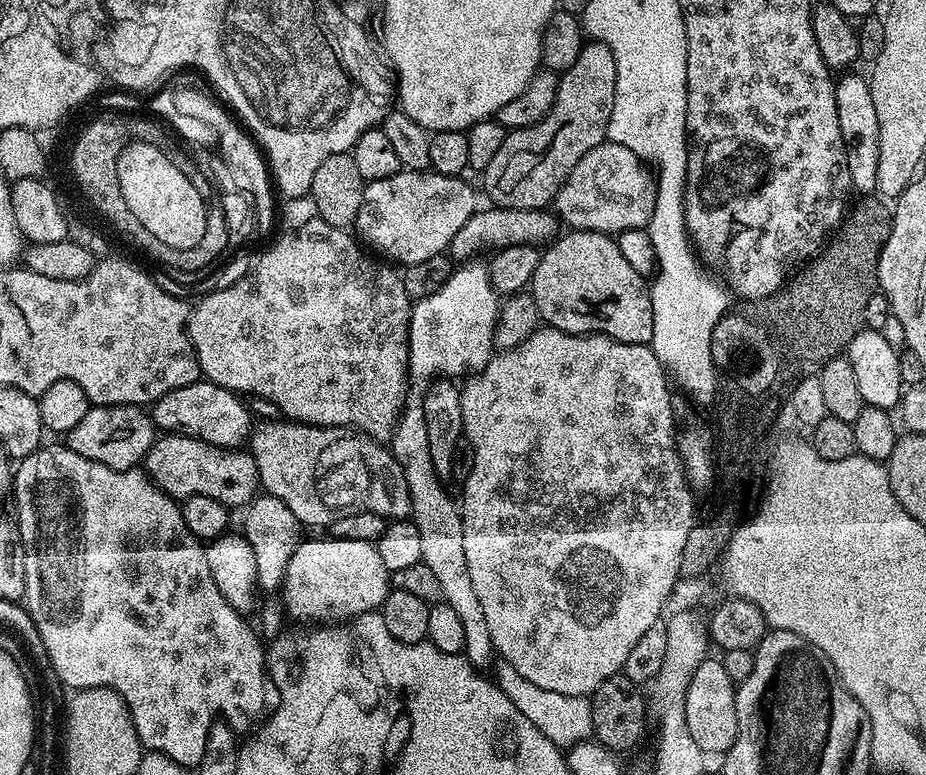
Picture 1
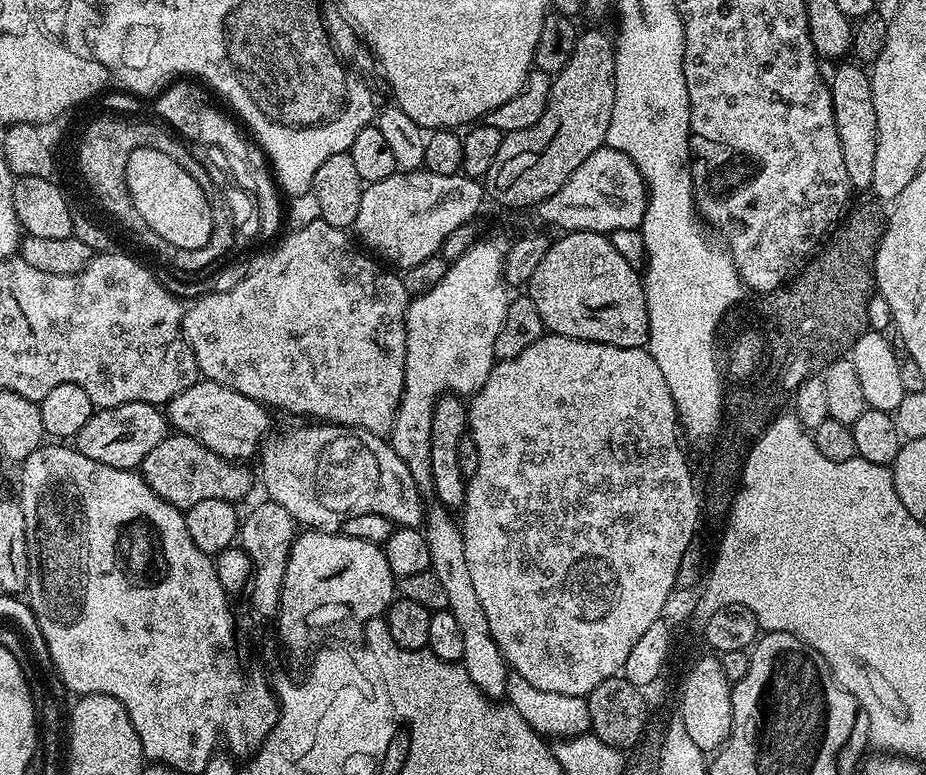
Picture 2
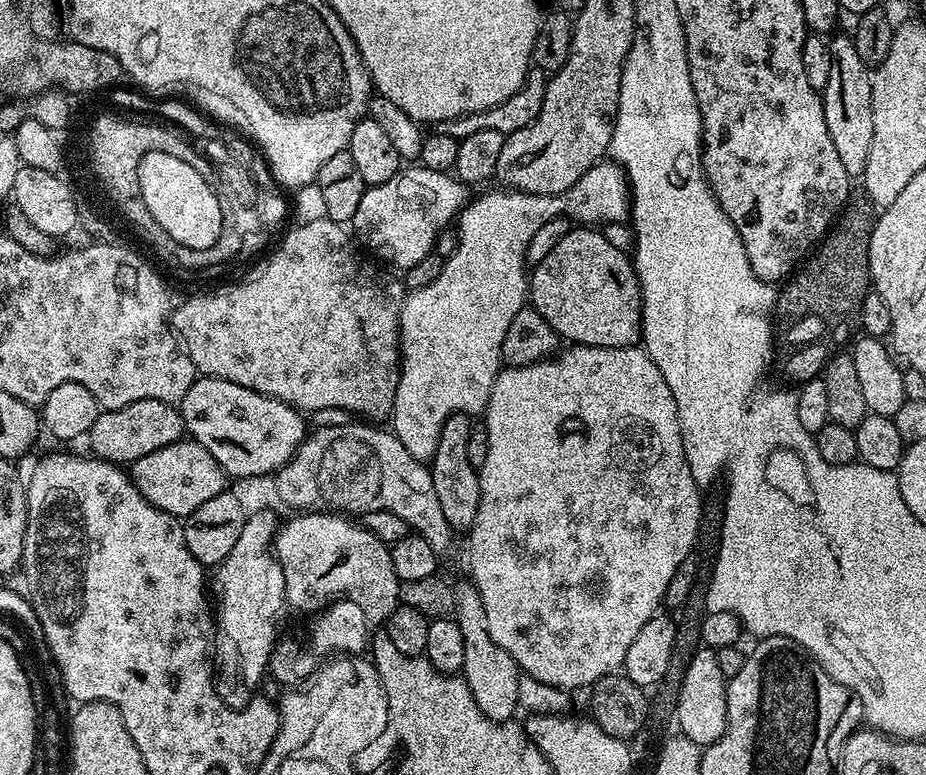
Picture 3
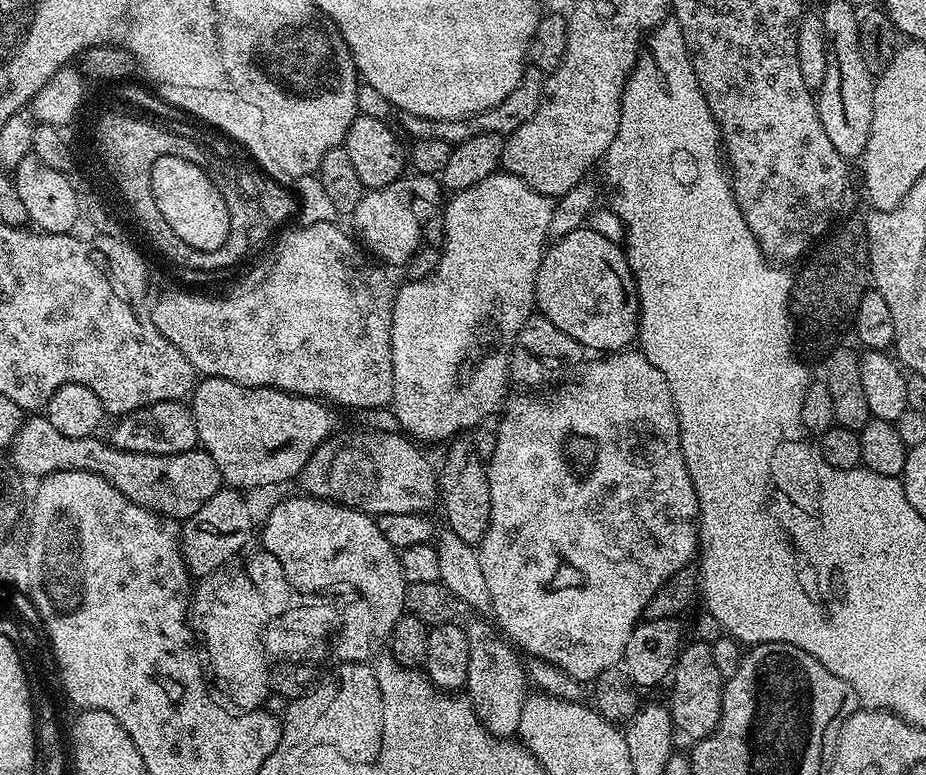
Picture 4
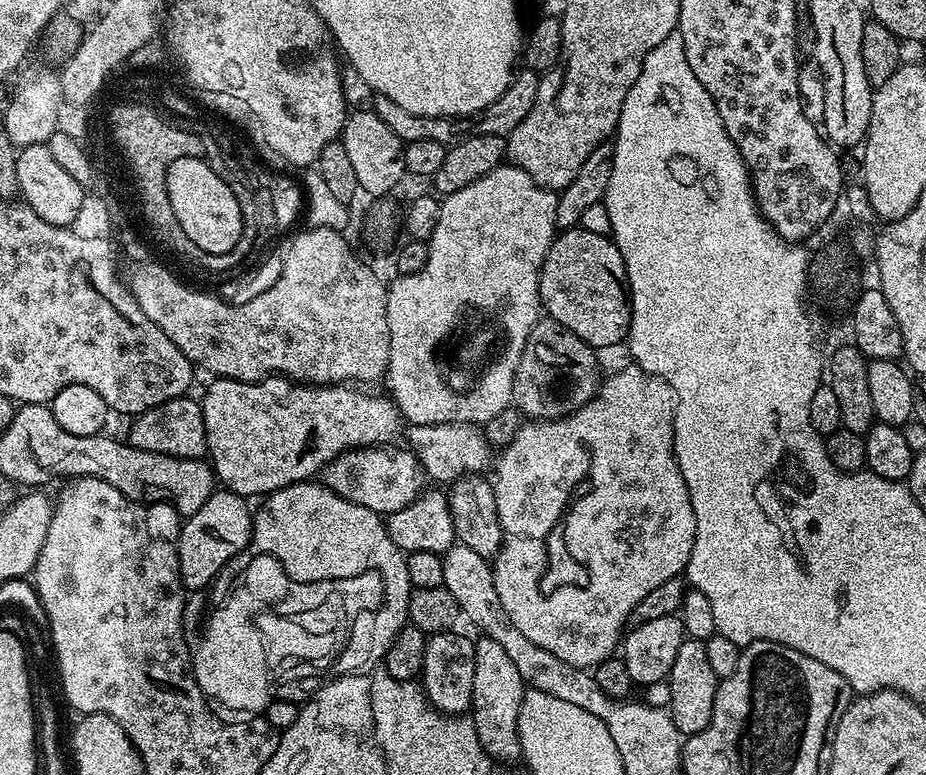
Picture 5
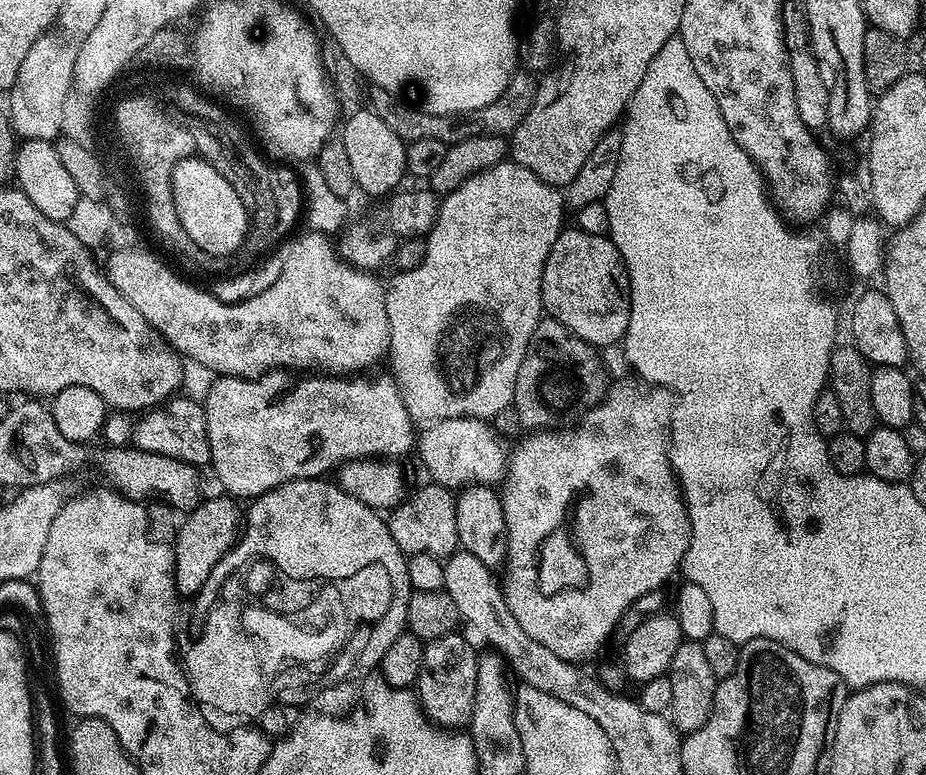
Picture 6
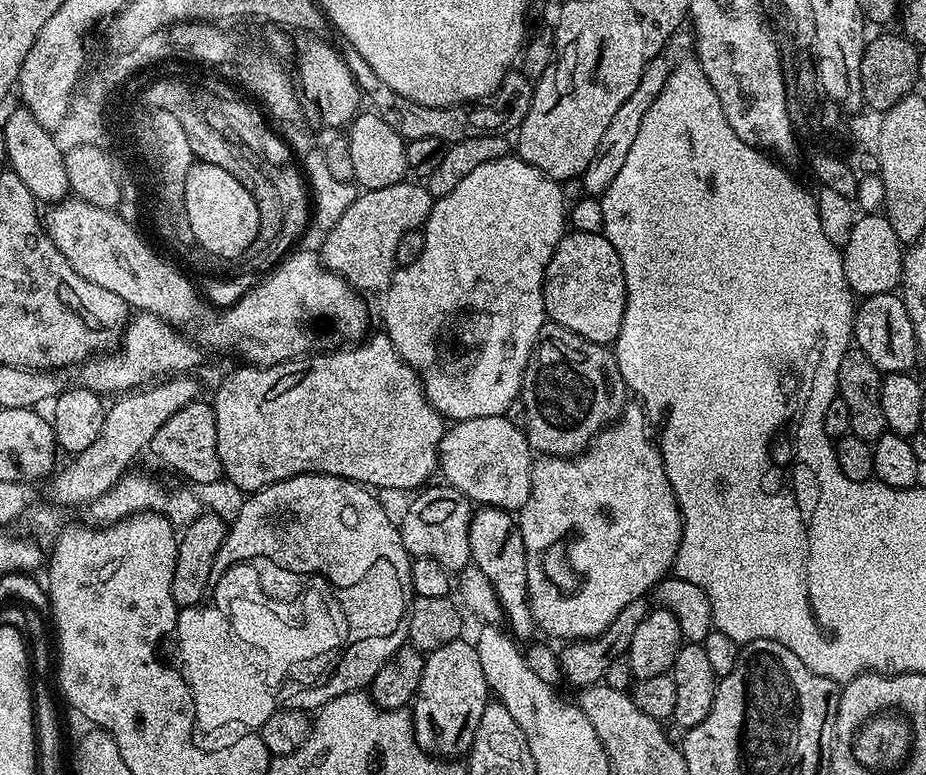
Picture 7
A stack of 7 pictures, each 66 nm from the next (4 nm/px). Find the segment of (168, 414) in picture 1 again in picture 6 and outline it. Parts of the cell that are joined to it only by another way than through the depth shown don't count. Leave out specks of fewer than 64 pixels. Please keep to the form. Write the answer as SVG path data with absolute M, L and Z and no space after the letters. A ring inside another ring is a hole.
M292 370L263 372L251 380L217 375L202 403L210 438L210 468L216 471L223 491L232 498L255 498L291 480L327 477L331 468L339 470L352 460L400 458L396 456L413 451L418 428L404 405L400 387L391 375L366 375L370 374L297 374Z

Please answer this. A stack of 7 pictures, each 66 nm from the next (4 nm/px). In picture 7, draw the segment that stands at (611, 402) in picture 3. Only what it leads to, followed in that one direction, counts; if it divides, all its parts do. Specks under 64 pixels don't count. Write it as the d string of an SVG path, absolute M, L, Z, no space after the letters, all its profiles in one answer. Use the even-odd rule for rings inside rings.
M625 407L620 419L609 424L604 431L597 434L596 439L578 456L547 456L537 459L532 465L532 489L528 500L518 512L518 527L522 534L522 546L526 546L526 586L528 587L528 605L537 629L541 633L553 636L559 642L589 640L592 636L602 634L610 622L630 602L647 597L656 587L659 580L673 571L678 554L680 539L684 537L684 520L680 516L680 507L676 501L674 490L670 486L670 478L666 478L666 466L662 462L662 454L654 428L648 425L649 413L643 407Z

